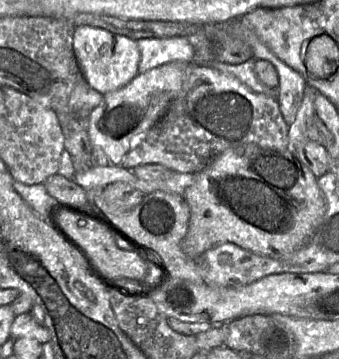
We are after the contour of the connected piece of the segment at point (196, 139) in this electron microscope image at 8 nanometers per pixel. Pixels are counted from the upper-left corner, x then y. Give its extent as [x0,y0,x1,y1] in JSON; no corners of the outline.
[121,63,289,174]

